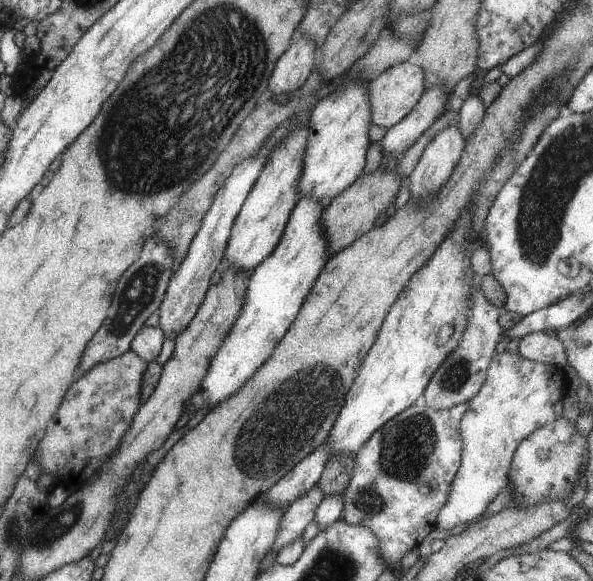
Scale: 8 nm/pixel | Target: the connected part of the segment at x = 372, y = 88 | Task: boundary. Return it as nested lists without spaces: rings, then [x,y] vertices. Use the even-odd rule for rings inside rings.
[[[415,59],[395,63],[369,82],[368,89],[373,124],[389,130],[413,110],[421,95],[426,91],[424,70],[420,68]]]

